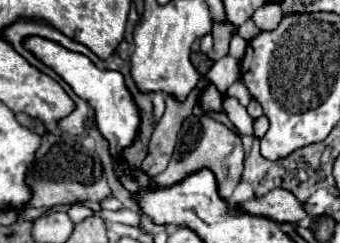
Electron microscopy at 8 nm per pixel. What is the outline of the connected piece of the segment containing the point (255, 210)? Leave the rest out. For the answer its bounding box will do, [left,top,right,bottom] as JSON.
[238,189,306,223]

